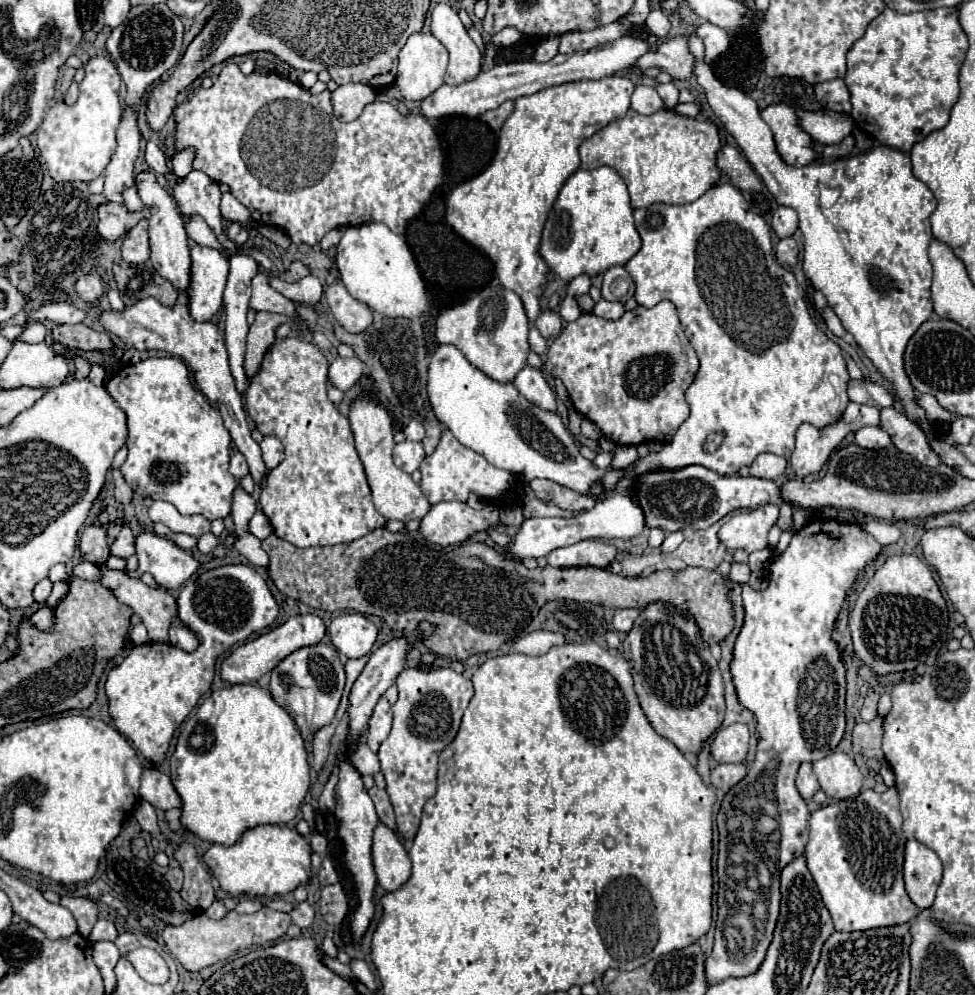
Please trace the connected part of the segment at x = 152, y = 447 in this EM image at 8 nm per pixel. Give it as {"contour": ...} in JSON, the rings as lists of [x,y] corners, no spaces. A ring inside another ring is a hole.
{"contour":[[[148,358],[120,370],[108,380],[106,388],[128,416],[128,458],[120,470],[134,492],[144,498],[170,502],[184,516],[202,514],[210,522],[230,516],[234,488],[238,488],[238,480],[228,472],[232,440],[220,412],[196,388],[188,366],[178,358]]]}

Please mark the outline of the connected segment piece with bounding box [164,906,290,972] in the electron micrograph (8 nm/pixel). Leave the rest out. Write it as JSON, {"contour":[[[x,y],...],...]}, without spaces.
{"contour":[[[262,906],[254,914],[238,914],[232,910],[224,920],[210,920],[204,914],[196,914],[192,920],[182,926],[166,926],[164,928],[164,944],[170,954],[188,970],[198,972],[206,966],[212,966],[220,960],[226,960],[250,946],[260,946],[266,942],[274,942],[286,934],[290,926],[290,916],[284,912],[276,912],[268,906]]]}

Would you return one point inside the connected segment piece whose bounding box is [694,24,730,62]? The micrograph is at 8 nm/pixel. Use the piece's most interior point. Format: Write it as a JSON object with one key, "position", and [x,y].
{"position":[716,41]}

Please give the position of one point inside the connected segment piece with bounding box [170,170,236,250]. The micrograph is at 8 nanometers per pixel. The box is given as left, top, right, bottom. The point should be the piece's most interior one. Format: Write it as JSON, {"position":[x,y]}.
{"position":[205,199]}

